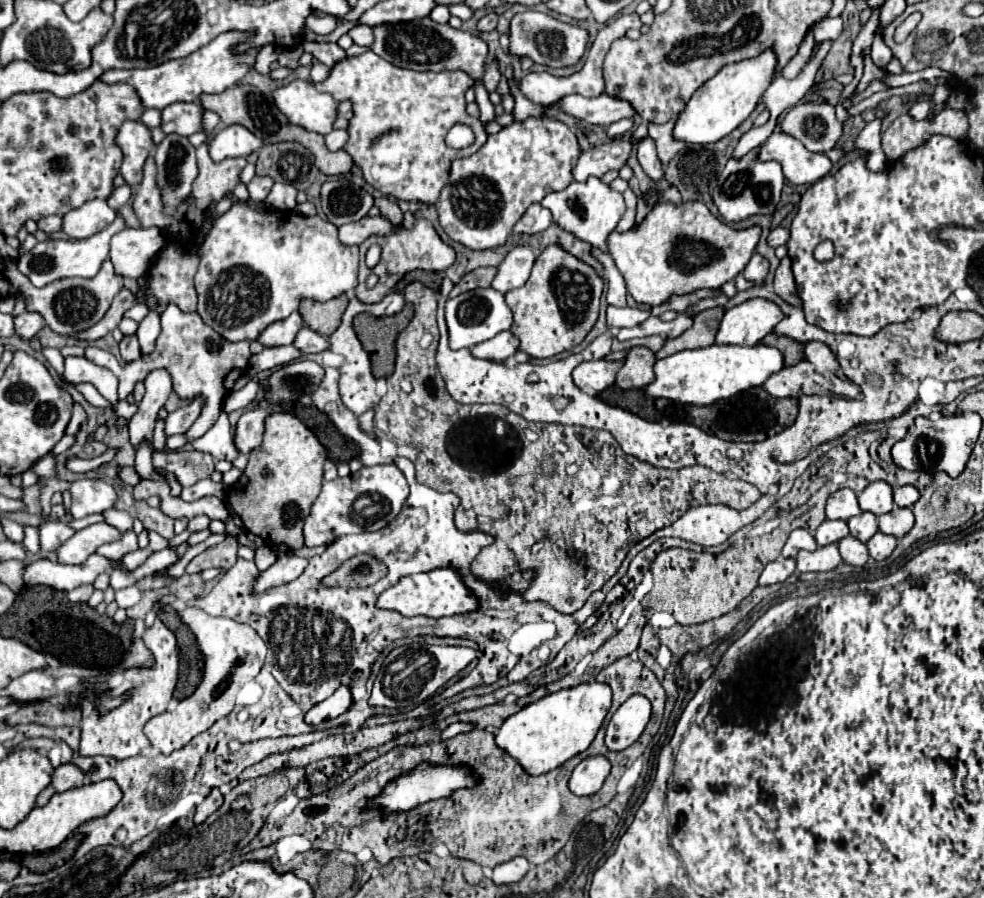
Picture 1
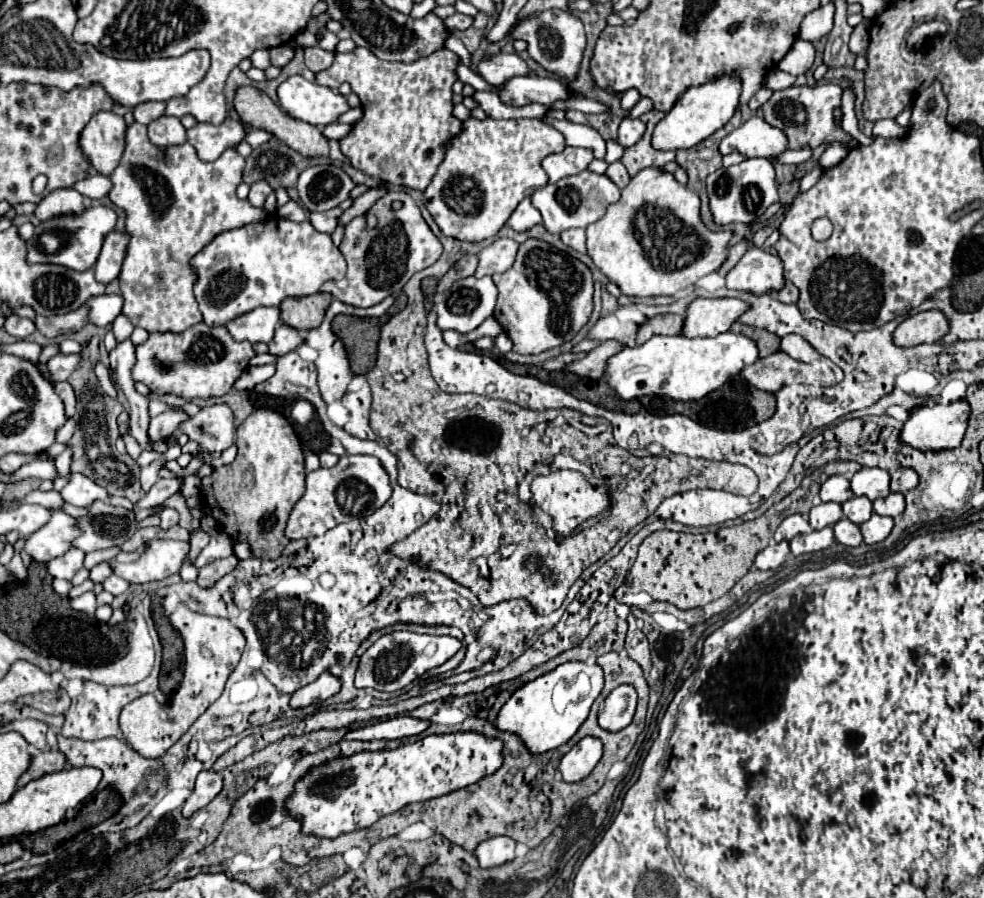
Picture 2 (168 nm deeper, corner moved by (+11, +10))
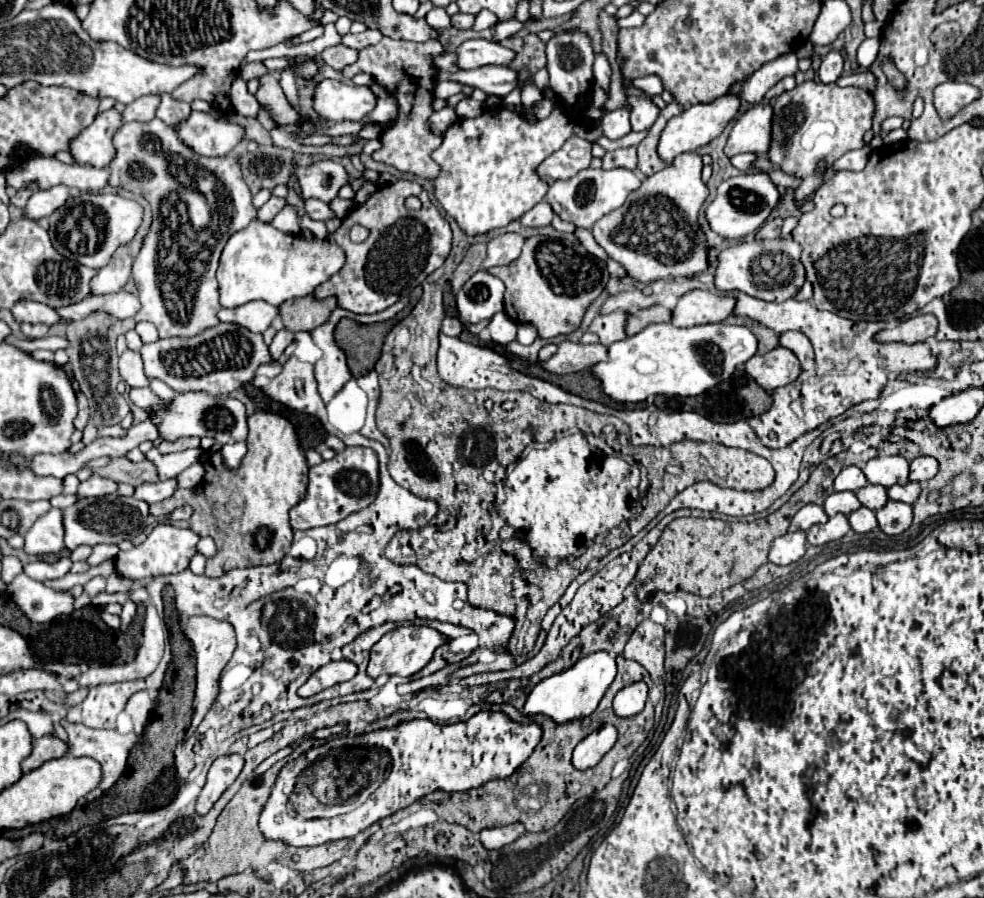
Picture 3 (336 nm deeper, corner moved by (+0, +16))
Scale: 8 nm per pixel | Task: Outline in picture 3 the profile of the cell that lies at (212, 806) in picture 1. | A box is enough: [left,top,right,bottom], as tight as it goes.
[196,754,244,816]

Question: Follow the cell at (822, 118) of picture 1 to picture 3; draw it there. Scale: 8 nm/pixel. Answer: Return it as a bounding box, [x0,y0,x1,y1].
[768,80,874,202]

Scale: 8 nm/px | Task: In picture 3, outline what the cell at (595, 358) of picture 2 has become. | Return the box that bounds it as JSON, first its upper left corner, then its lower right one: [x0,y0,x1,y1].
[540,342,606,374]

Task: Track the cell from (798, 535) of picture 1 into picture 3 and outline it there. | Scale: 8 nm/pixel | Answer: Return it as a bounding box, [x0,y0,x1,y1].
[790,504,828,532]

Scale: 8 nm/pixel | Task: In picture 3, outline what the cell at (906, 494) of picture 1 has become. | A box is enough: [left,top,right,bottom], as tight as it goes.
[910,456,938,482]

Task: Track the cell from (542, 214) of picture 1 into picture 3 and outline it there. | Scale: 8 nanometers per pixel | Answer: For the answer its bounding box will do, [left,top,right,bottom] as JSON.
[520,202,554,228]

